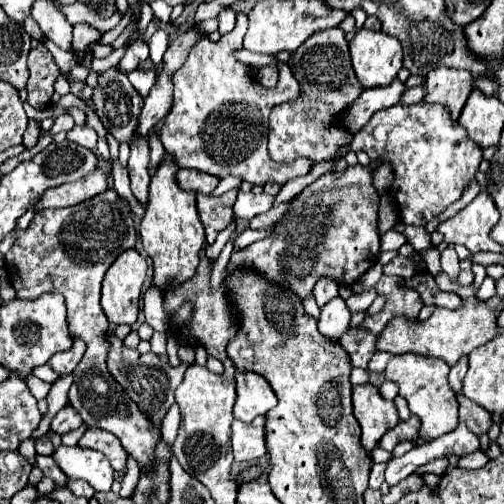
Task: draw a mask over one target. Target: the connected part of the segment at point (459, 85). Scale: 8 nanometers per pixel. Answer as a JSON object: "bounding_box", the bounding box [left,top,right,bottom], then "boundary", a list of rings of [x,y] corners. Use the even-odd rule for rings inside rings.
{"bounding_box":[421,69,473,121],"boundary":[[[435,69],[425,75],[425,81],[421,83],[427,91],[423,97],[425,105],[445,105],[451,113],[451,117],[457,121],[461,115],[461,109],[473,89],[473,75],[469,71],[459,69]]]}

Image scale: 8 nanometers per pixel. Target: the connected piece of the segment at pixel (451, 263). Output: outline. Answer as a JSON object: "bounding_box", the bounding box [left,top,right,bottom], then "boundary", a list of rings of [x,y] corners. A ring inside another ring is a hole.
{"bounding_box":[441,247,459,283],"boundary":[[[443,247],[441,251],[441,269],[451,277],[453,283],[457,283],[457,275],[459,275],[459,259],[453,247]]]}

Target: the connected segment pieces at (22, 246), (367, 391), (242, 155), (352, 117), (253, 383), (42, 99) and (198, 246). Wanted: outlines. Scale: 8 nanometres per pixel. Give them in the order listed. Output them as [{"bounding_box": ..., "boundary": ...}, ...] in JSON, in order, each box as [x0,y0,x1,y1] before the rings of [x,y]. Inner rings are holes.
[{"bounding_box":[5,189,159,467],"boundary":[[[113,189],[75,207],[43,209],[37,213],[25,231],[17,231],[17,241],[5,255],[5,269],[9,283],[17,291],[17,299],[33,301],[43,293],[61,293],[65,297],[69,333],[87,343],[87,351],[73,371],[69,403],[77,409],[83,423],[117,435],[125,451],[139,461],[139,467],[149,467],[159,433],[107,369],[111,323],[99,305],[103,275],[109,265],[123,251],[135,247],[135,243],[137,231],[129,205]]]},{"bounding_box":[353,383,399,451],"boundary":[[[371,383],[353,387],[353,413],[361,425],[361,445],[371,451],[387,429],[399,423],[393,401],[385,401]]]},{"bounding_box":[161,11,313,185],"boundary":[[[237,11],[237,23],[231,33],[221,35],[219,41],[201,39],[193,45],[187,61],[173,75],[175,105],[165,117],[161,141],[165,143],[165,151],[181,167],[205,171],[215,177],[235,175],[253,185],[283,185],[295,177],[307,175],[313,169],[313,161],[305,161],[305,157],[301,157],[289,165],[273,163],[267,153],[267,119],[277,103],[295,101],[301,91],[285,63],[279,63],[279,83],[273,89],[265,89],[247,75],[245,65],[231,55],[233,49],[243,43],[245,31],[247,15]]]},{"bounding_box":[339,79,405,135],"boundary":[[[395,79],[391,85],[387,87],[373,87],[373,89],[365,89],[359,97],[357,103],[351,105],[351,109],[339,117],[339,125],[349,133],[355,135],[377,111],[387,109],[391,105],[399,103],[401,93],[405,91],[405,85]]]},{"bounding_box":[233,373,277,421],"boundary":[[[235,373],[237,401],[233,407],[235,419],[253,421],[277,405],[277,397],[269,383],[259,373]]]},{"bounding_box":[27,45,61,109],"boundary":[[[39,45],[37,49],[31,49],[29,53],[29,81],[27,81],[27,101],[41,109],[43,105],[47,105],[51,101],[53,95],[53,83],[55,79],[61,75],[57,63],[53,61],[53,55]]]},{"bounding_box":[139,155,205,291],"boundary":[[[165,155],[161,165],[157,167],[157,173],[151,177],[147,213],[141,219],[139,227],[143,249],[153,259],[153,283],[161,287],[161,291],[167,283],[179,285],[195,275],[199,255],[205,245],[205,231],[197,213],[197,191],[183,191],[181,187],[177,187],[177,169],[181,167]]]}]

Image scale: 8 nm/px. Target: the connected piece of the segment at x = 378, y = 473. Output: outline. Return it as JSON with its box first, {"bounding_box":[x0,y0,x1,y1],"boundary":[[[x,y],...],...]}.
{"bounding_box":[369,463,387,490],"boundary":[[[375,463],[371,468],[369,477],[369,487],[377,490],[380,485],[385,481],[384,472],[387,467],[387,463]]]}

